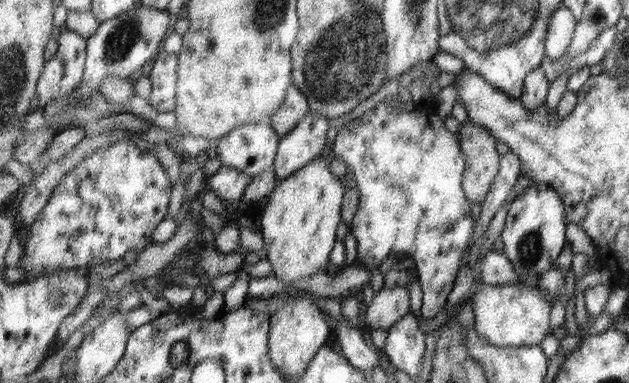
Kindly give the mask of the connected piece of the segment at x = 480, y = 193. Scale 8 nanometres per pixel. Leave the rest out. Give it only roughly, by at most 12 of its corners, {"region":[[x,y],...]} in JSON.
{"region":[[480,125],[457,132],[471,202],[487,200],[500,174],[496,137]]}

